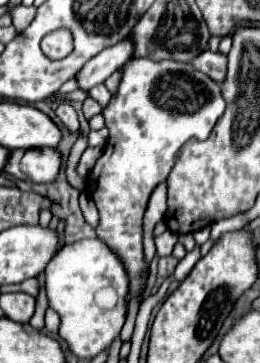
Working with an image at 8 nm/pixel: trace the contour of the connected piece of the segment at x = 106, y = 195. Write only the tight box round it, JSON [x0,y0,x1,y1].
[88,58,226,342]

